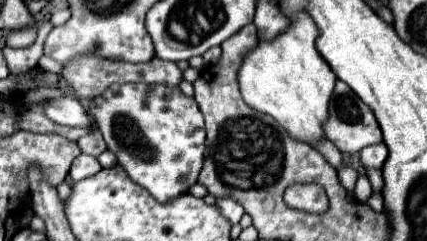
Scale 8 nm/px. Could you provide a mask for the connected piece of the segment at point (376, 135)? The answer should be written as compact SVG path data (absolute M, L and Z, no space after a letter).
M336 81L336 89L330 103L330 117L324 125L326 137L342 153L358 153L368 145L382 141L382 131L374 119L374 113L362 105L358 95Z

